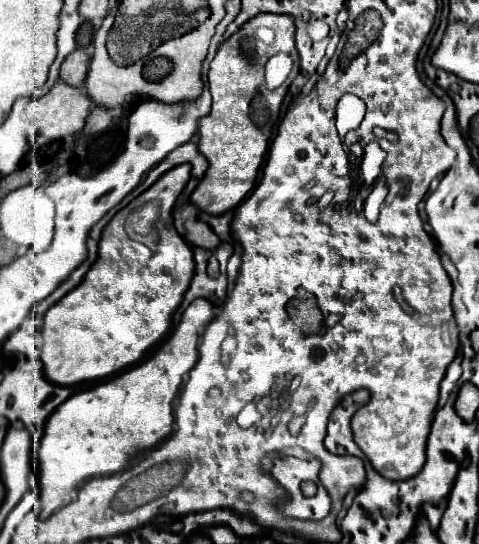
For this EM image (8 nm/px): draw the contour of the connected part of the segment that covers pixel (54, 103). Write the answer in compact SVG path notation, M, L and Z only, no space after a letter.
M57 81L47 95L29 101L27 115L45 139L55 141L79 133L85 125L89 109L91 99L81 93L81 89Z

